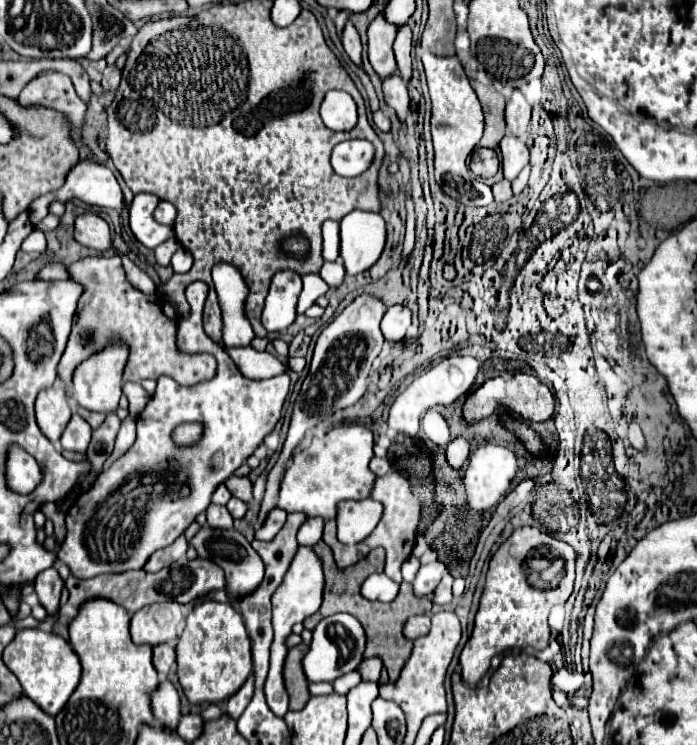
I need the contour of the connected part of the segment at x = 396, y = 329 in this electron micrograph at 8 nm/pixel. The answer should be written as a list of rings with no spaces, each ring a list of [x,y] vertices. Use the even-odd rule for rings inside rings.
[[[404,305],[388,307],[388,311],[380,323],[380,329],[382,329],[386,341],[402,341],[406,337],[408,327],[410,327],[412,317],[394,317],[394,309],[408,309],[408,307],[404,307]]]

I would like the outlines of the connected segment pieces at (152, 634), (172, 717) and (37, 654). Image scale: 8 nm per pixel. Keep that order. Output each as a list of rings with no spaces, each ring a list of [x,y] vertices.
[[[174,601],[146,605],[130,619],[130,637],[138,645],[160,645],[170,643],[178,637],[184,615],[180,605]]]
[[[162,681],[152,699],[154,717],[158,719],[162,729],[176,729],[180,719],[180,699],[174,685],[170,681]]]
[[[42,629],[18,631],[14,641],[4,649],[4,663],[20,679],[20,685],[44,713],[56,717],[80,681],[80,661],[72,647],[58,635]]]

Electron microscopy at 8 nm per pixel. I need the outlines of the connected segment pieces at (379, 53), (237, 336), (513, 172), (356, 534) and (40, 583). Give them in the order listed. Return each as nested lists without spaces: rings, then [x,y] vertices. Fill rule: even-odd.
[[[384,15],[376,17],[368,27],[368,59],[380,79],[394,75],[396,61],[392,53],[392,43],[398,27],[390,25]]]
[[[218,263],[212,269],[212,279],[218,291],[220,307],[222,307],[222,343],[226,347],[248,347],[254,339],[254,331],[244,315],[244,301],[248,295],[248,287],[234,265]]]
[[[506,135],[500,141],[500,153],[502,153],[502,169],[504,177],[508,181],[516,179],[518,173],[528,165],[528,147],[514,135]]]
[[[374,499],[344,501],[342,505],[338,505],[338,517],[336,517],[338,541],[344,545],[354,545],[366,539],[378,525],[382,511],[384,507]]]
[[[54,567],[42,571],[36,577],[38,603],[46,609],[48,615],[58,615],[60,613],[60,591],[62,591],[62,587],[64,587],[64,581],[60,579],[60,575]]]

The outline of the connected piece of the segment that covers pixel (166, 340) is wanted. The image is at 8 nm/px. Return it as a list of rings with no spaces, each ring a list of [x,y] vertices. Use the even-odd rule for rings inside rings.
[[[118,255],[84,257],[68,267],[68,275],[72,281],[82,285],[82,297],[78,299],[68,345],[58,365],[58,377],[64,381],[66,389],[70,389],[78,363],[94,353],[100,353],[102,347],[106,347],[110,341],[124,341],[128,345],[128,363],[122,375],[124,381],[138,383],[142,379],[158,379],[168,375],[180,385],[194,385],[216,375],[216,361],[208,353],[188,355],[178,351],[174,337],[178,321],[176,309],[162,299],[154,303],[150,297],[130,287],[122,269],[122,259]]]

